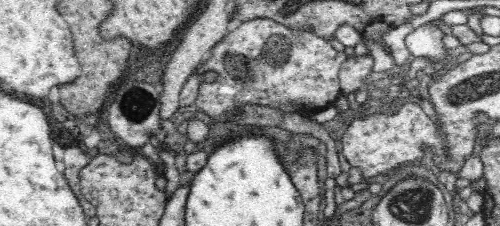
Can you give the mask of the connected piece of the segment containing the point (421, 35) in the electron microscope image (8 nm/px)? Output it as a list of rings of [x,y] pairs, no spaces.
[[[431,22],[420,26],[405,38],[410,54],[417,57],[434,59],[434,66],[445,61],[446,48],[442,43],[444,34],[440,28],[432,27]]]

